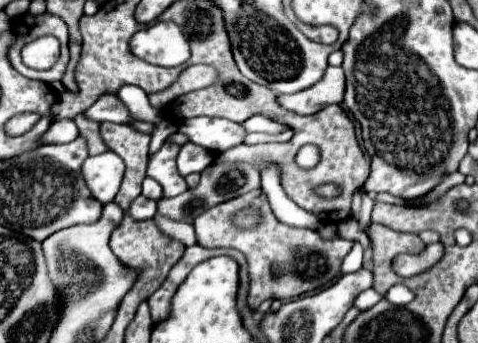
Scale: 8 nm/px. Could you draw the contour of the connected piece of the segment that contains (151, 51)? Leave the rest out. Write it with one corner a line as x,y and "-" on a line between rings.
157,21
139,30
129,41
131,52
157,66
179,66
189,58
189,44
173,22

